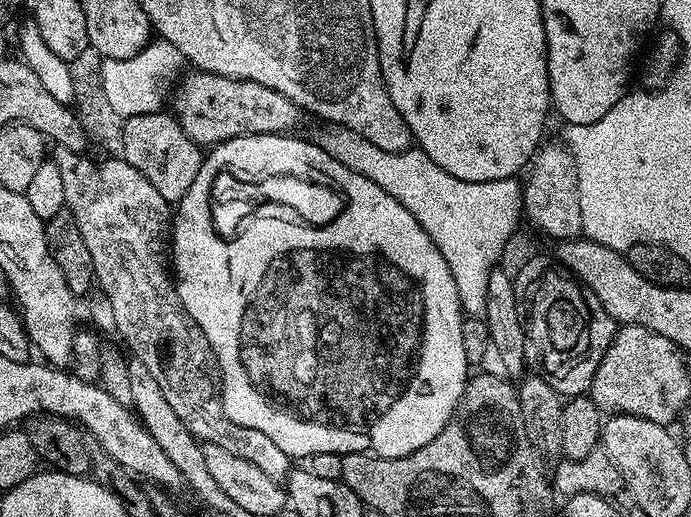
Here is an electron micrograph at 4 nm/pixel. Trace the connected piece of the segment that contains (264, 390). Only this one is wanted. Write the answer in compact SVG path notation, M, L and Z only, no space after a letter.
M271 132L270 134L230 138L215 145L205 155L204 165L198 170L198 178L194 178L190 190L186 190L184 197L175 205L174 219L170 229L170 264L174 269L174 287L177 294L180 295L182 306L194 318L194 322L200 326L202 334L206 334L212 347L222 389L220 401L224 407L224 416L230 418L230 422L238 422L238 426L250 426L250 430L262 430L262 434L271 436L276 445L289 458L296 458L296 456L303 458L310 454L330 454L331 452L341 454L366 452L374 456L398 458L426 446L426 442L434 439L442 430L442 426L446 426L446 422L450 422L470 379L470 365L466 358L466 349L462 346L462 322L466 313L458 298L458 286L454 286L454 274L450 274L450 266L446 266L446 258L442 258L442 254L438 250L438 246L434 246L430 234L426 234L426 230L422 230L422 226L418 226L414 214L410 214L410 210L406 210L406 206L402 206L394 198L390 198L390 194L386 194L386 190L382 190L382 186L378 186L370 178L362 178L362 174L354 174L354 170L342 166L342 162L330 158L330 154L326 154L326 150L322 150L311 139L299 140L296 134Z

